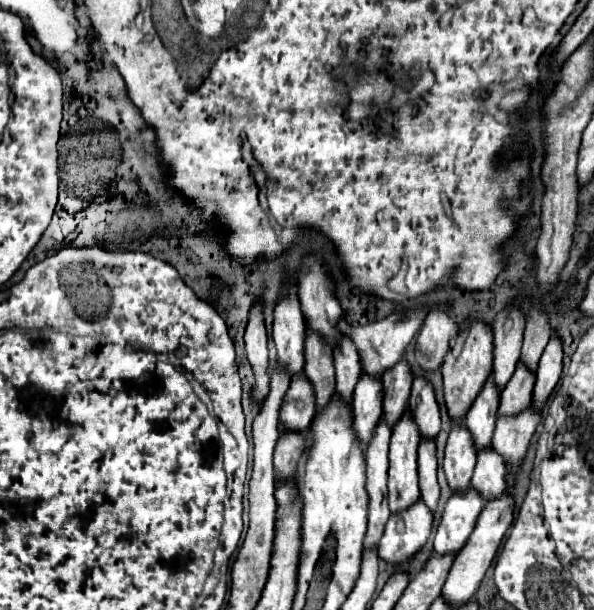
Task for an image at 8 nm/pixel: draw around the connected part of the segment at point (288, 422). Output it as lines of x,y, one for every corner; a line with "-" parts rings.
302,372
302,378
292,378
290,388
284,396
284,404
280,410
280,428
298,430
310,426
314,418
314,390
310,390
310,382

